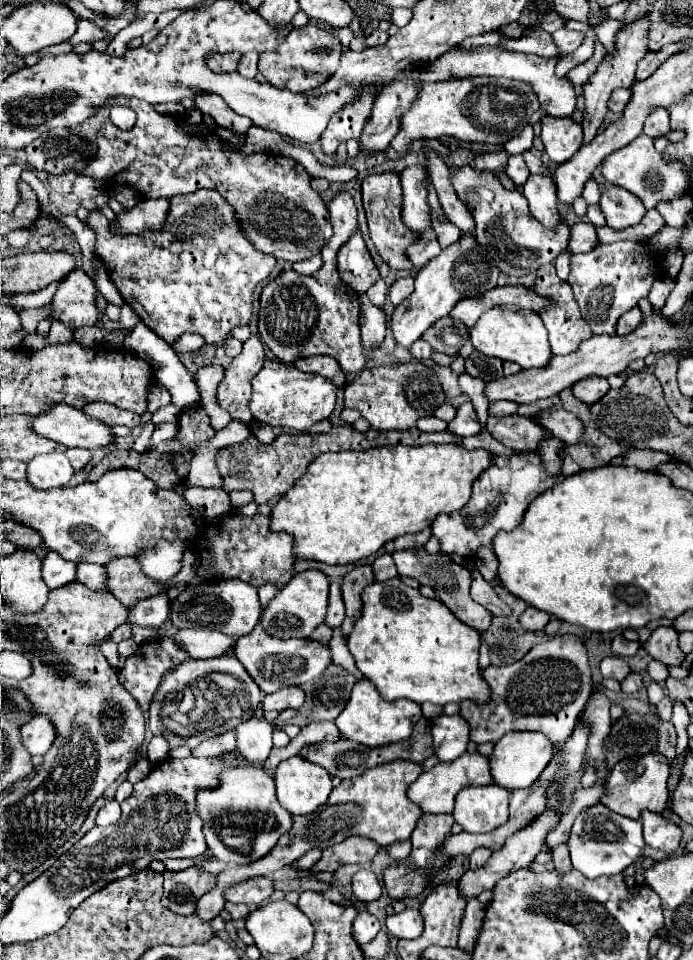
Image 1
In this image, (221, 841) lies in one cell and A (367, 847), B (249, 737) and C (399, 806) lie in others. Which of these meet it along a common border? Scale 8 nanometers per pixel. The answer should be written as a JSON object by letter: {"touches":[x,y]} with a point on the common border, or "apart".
{"A":"apart","B":{"touches":[254,764]},"C":{"touches":[255,860]}}

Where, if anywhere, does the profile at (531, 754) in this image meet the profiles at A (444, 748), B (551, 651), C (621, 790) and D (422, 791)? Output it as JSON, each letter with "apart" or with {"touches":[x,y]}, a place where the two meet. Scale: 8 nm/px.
{"A":"apart","B":{"touches":[530,731]},"C":"apart","D":{"touches":[490,770]}}

